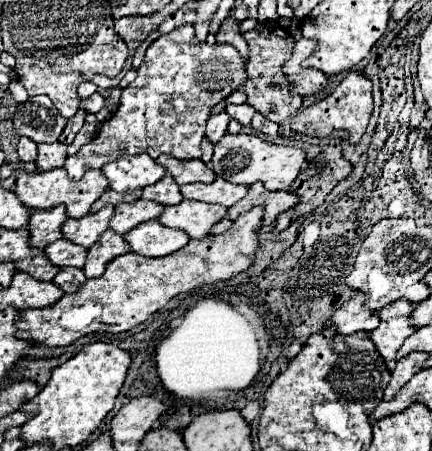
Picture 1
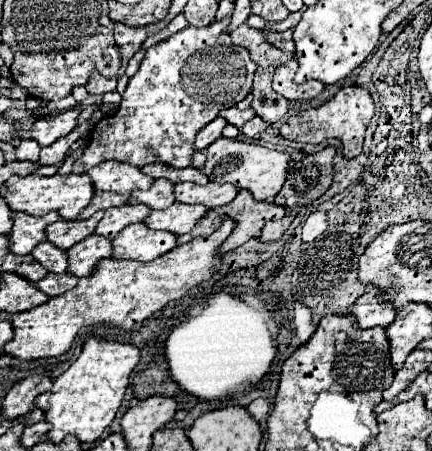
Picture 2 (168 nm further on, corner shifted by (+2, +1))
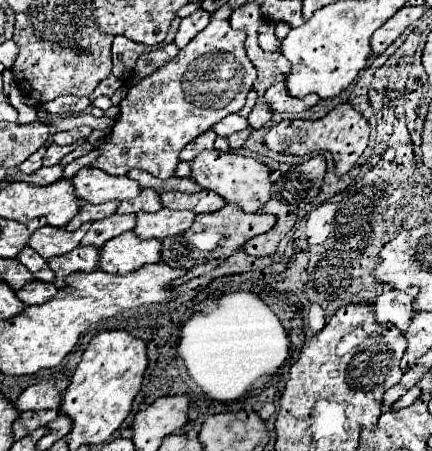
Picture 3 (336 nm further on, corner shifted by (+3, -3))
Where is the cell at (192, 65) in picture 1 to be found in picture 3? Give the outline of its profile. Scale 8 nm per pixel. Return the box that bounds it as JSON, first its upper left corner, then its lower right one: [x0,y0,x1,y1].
[89,4,257,180]

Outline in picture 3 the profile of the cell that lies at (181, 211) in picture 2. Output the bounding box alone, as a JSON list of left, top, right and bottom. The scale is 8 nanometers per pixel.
[135,208,195,238]

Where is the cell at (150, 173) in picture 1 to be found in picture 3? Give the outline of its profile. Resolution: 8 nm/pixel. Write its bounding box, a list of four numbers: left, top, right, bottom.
[73,168,141,204]

